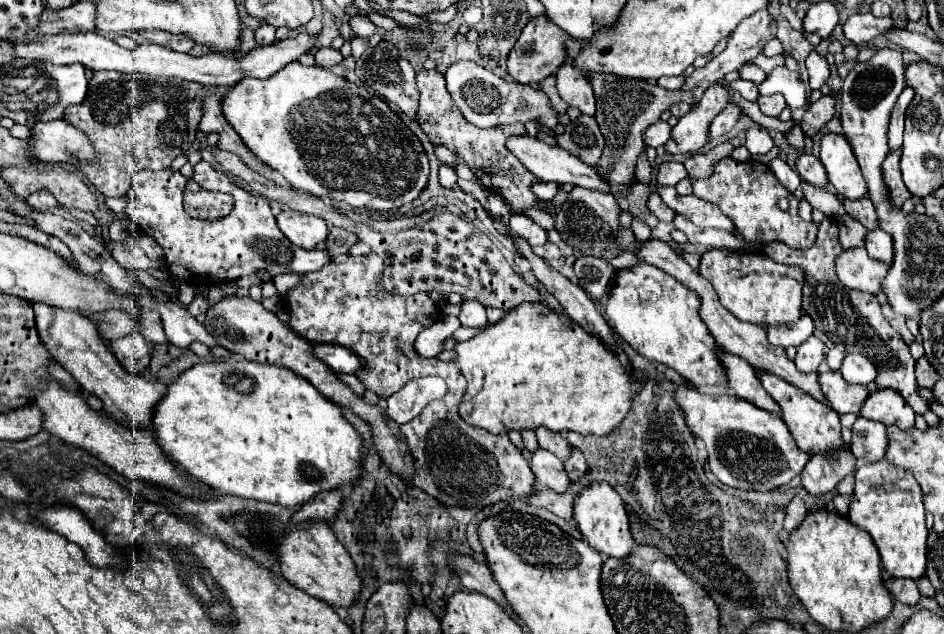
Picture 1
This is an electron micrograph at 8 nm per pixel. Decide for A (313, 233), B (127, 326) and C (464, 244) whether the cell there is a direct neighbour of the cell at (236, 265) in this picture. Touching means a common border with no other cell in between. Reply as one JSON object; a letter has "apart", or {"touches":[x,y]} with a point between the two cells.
{"A":{"touches":[291,242]},"B":"apart","C":{"touches":[259,195]}}

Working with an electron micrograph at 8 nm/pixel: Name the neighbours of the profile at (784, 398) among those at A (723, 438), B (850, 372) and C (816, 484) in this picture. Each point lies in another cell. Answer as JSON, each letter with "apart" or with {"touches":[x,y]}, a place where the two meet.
{"A":{"touches":[793,438]},"B":"apart","C":{"touches":[835,448]}}

